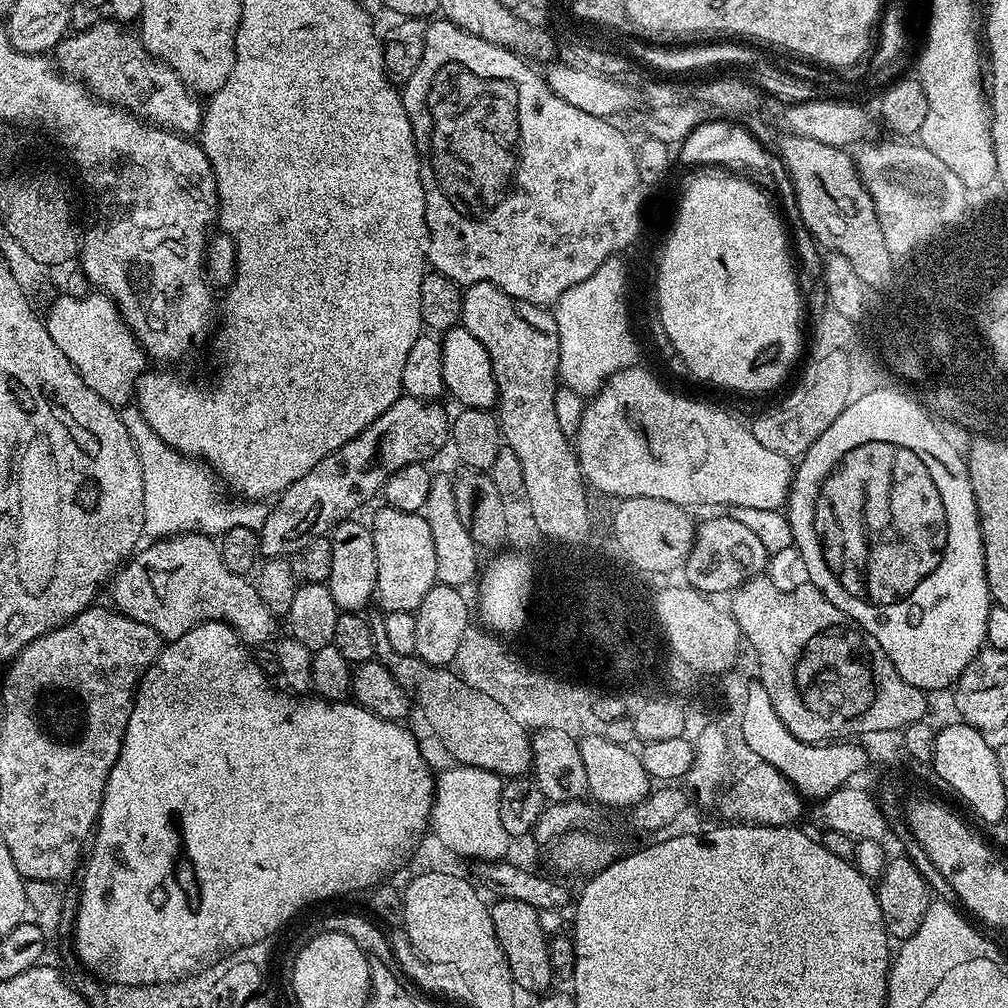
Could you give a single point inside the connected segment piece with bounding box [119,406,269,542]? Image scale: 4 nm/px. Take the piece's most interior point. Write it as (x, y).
(180, 493)

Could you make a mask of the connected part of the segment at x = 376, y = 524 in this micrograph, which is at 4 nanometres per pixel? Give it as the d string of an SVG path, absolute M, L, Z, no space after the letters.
M380 506L376 517L370 520L374 550L378 557L378 582L376 583L375 599L380 600L383 611L408 611L415 613L418 606L422 606L422 598L438 582L436 571L438 562L434 559L434 537L430 535L430 526L426 526L426 518L420 512L403 512L397 508Z

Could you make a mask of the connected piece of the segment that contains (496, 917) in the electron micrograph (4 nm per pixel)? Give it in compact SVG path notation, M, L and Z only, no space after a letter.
M497 899L495 903L496 905L493 903L490 908L494 922L494 934L502 946L502 954L506 954L506 962L510 966L510 974L517 989L521 993L547 993L553 987L554 977L548 949L550 936L544 931L540 913L534 906L526 906L526 902Z

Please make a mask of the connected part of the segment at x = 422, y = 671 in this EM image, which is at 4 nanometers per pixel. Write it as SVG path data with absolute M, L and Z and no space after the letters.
M373 615L370 630L374 634L375 659L379 660L402 686L418 707L424 711L432 732L444 743L444 748L453 756L457 765L490 770L501 778L523 776L532 766L532 742L527 728L518 726L506 709L487 697L482 690L462 682L451 667L433 666L419 656L396 653L386 638L384 616Z

